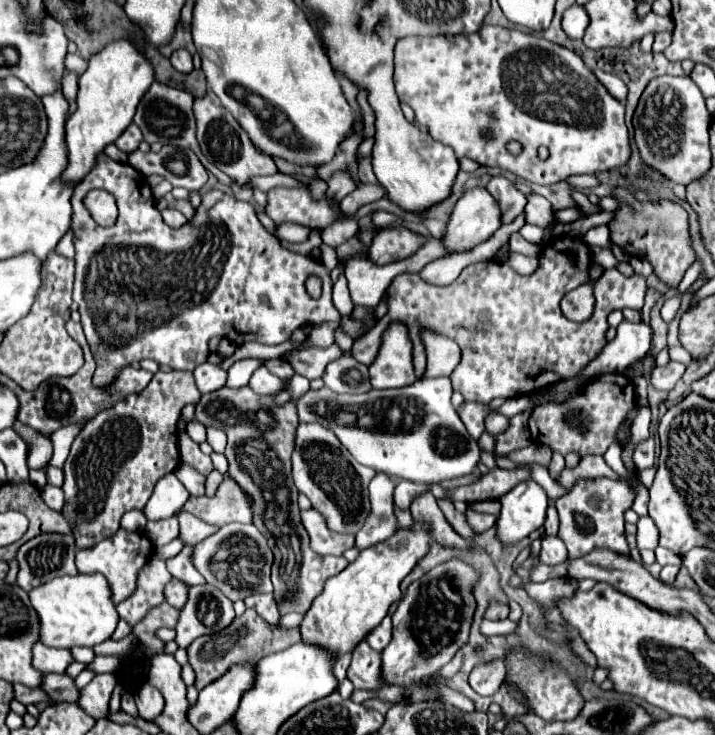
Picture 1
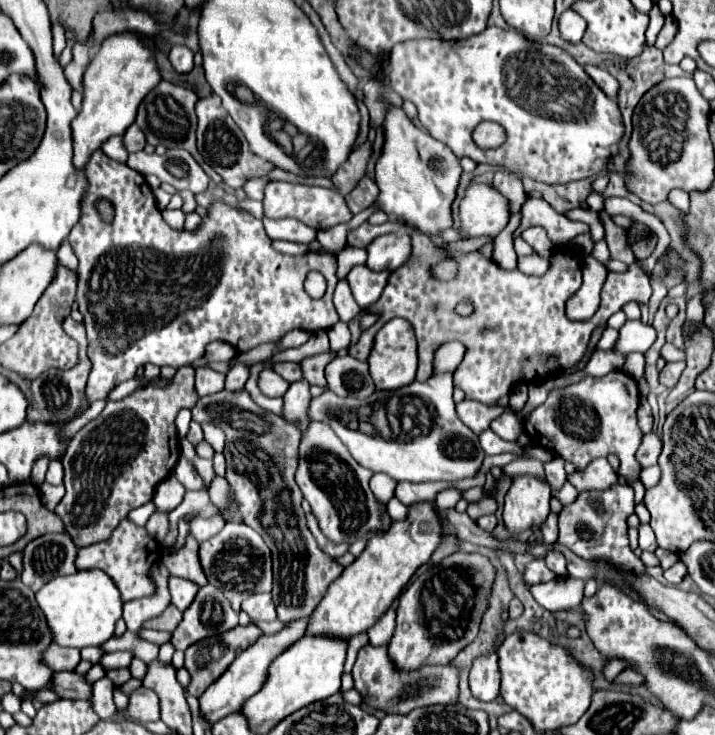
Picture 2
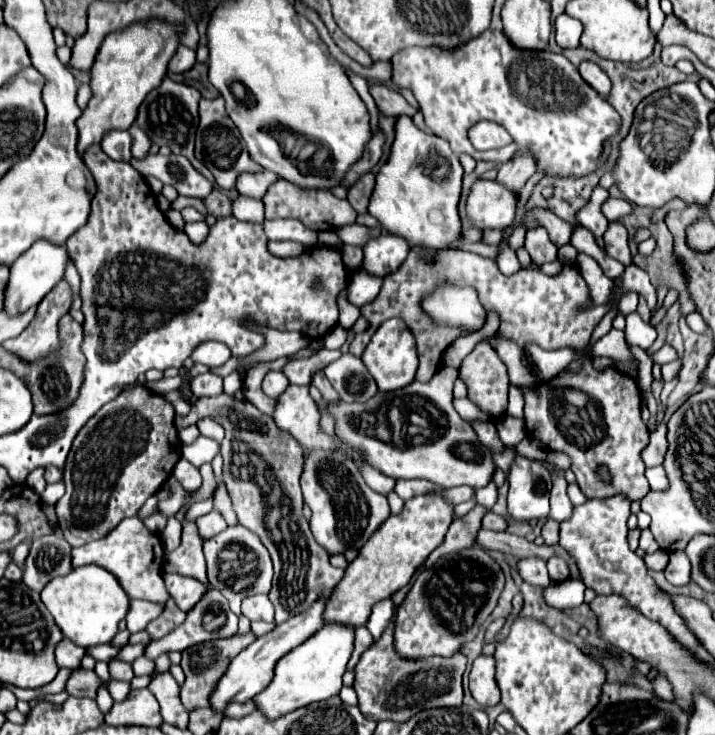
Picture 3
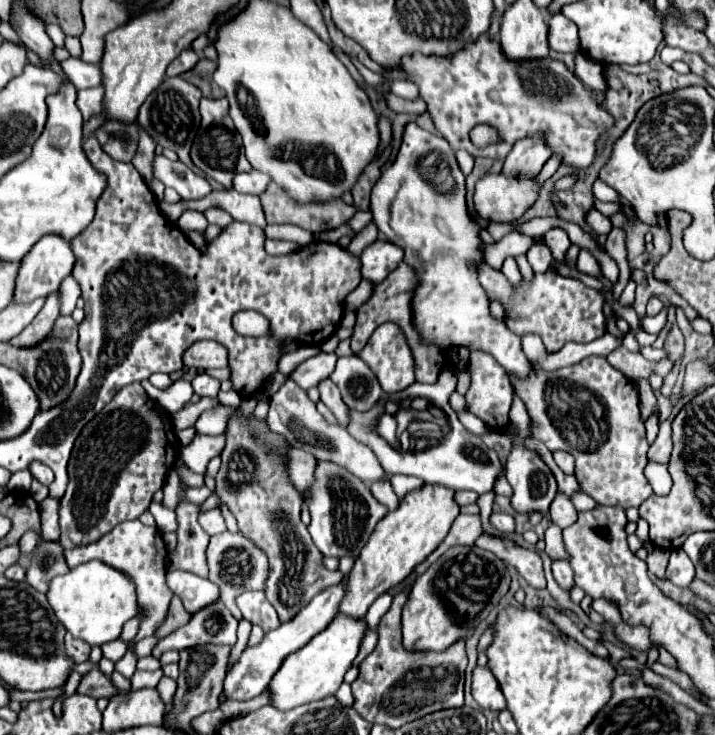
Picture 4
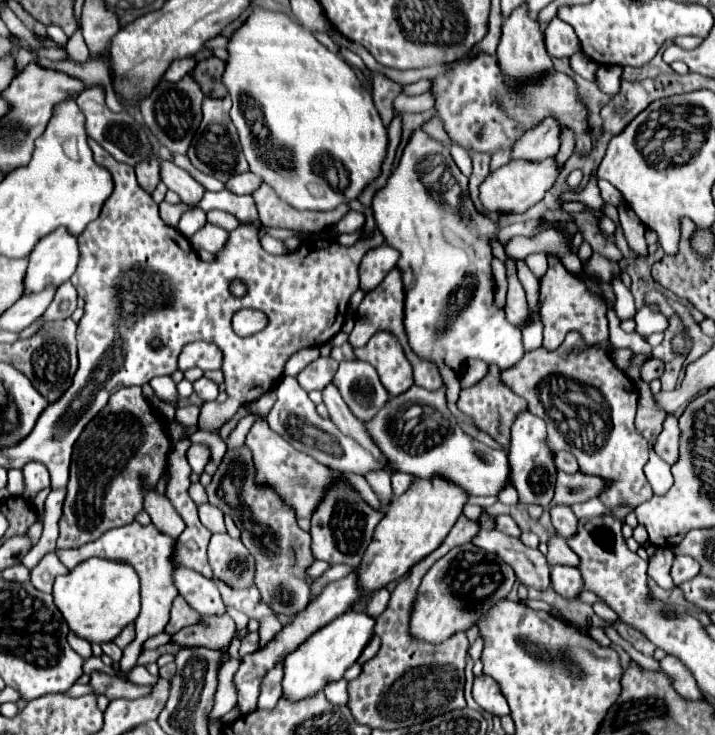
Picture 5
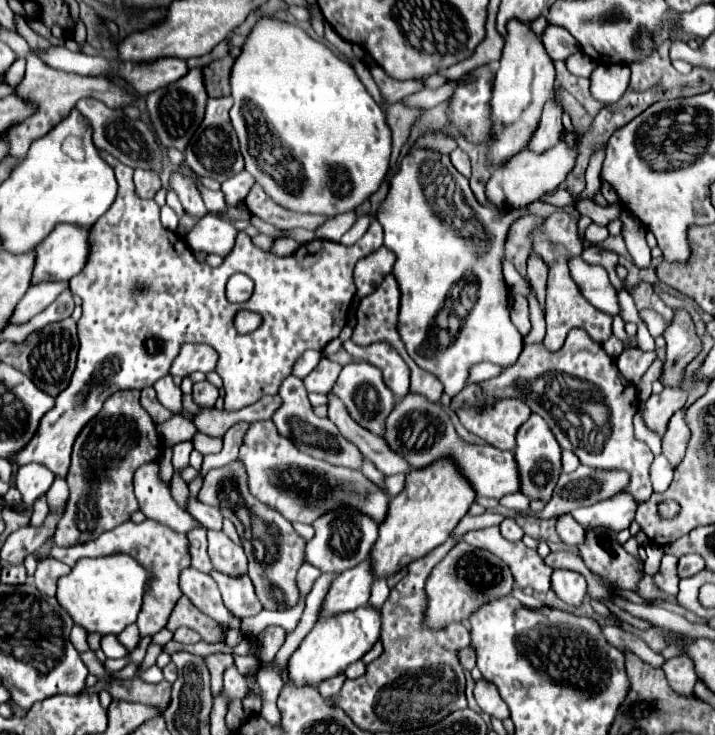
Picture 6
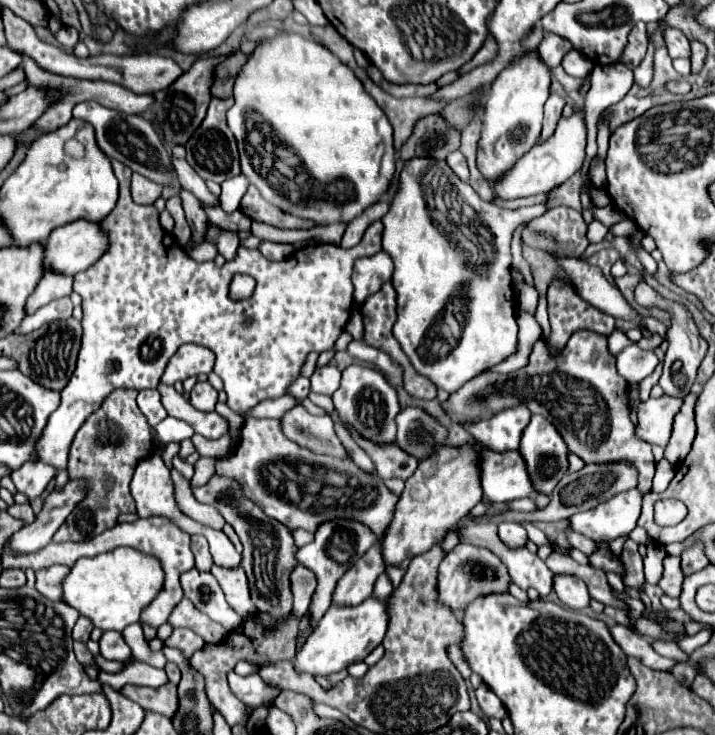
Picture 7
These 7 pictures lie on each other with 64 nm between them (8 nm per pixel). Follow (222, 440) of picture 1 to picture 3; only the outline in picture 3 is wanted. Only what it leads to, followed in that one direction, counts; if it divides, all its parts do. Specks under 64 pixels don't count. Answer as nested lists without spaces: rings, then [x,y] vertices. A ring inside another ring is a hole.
[[[212,418],[198,420],[196,426],[198,426],[198,430],[200,430],[202,436],[208,436],[208,438],[212,438],[212,440],[216,440],[216,442],[222,442],[222,438],[224,438],[224,428],[222,428],[216,420],[212,420]]]

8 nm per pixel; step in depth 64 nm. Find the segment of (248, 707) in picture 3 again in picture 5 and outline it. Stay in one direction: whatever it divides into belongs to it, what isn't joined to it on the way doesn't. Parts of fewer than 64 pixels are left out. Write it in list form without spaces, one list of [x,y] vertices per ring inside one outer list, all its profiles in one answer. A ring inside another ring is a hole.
[[[278,662],[278,666],[272,672],[264,674],[264,680],[260,684],[260,708],[274,708],[276,702],[282,696],[282,676],[284,676],[284,662]]]

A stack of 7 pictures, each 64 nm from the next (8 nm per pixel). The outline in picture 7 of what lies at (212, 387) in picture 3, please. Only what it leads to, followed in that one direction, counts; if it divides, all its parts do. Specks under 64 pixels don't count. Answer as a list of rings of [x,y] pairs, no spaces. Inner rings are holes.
[[[198,382],[190,392],[190,404],[200,412],[212,412],[218,402],[218,392],[208,382]]]

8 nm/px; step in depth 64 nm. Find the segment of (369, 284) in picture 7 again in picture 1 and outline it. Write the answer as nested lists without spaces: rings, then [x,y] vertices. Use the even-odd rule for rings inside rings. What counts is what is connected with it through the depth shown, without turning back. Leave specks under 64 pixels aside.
[[[382,228],[376,232],[372,244],[368,246],[368,258],[374,264],[392,264],[412,256],[424,238],[410,232],[408,228]]]

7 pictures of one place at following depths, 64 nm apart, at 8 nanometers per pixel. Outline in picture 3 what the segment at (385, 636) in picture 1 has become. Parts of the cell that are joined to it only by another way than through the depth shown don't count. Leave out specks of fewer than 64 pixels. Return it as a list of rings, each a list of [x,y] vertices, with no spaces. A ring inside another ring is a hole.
[[[390,598],[380,600],[378,604],[374,604],[372,614],[370,614],[368,622],[366,622],[366,628],[370,630],[370,634],[374,636],[374,640],[378,640],[382,636],[384,628],[388,626],[388,622],[392,618],[392,608],[394,608],[394,602]]]

